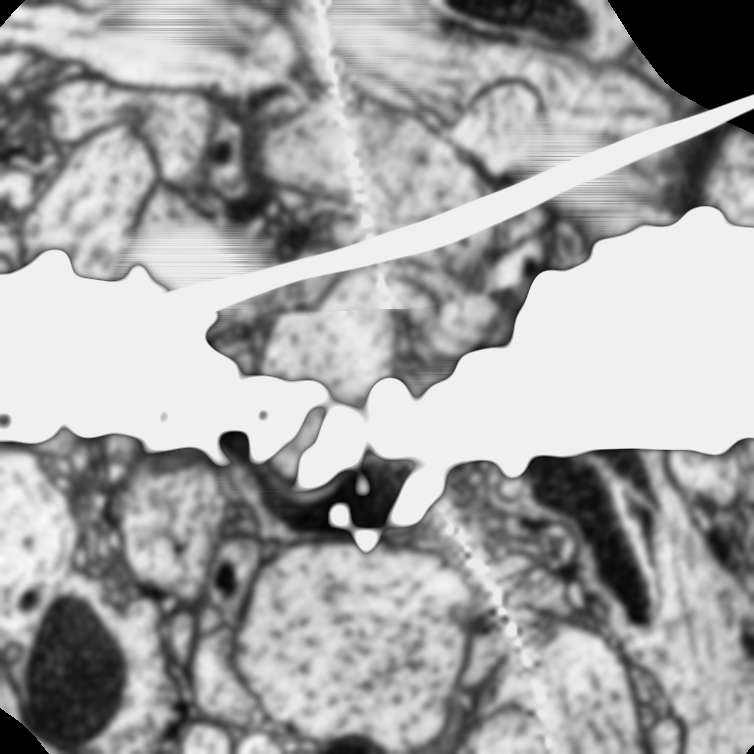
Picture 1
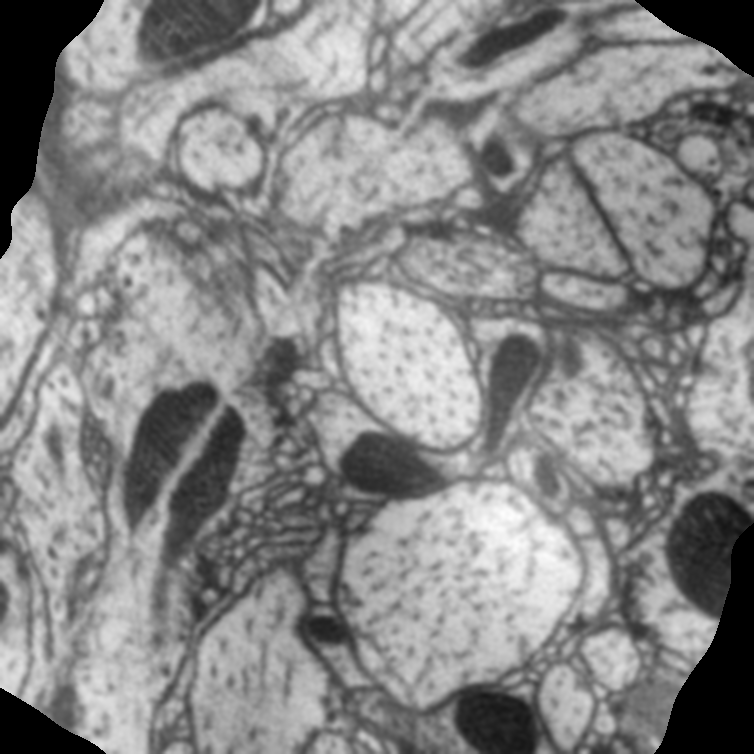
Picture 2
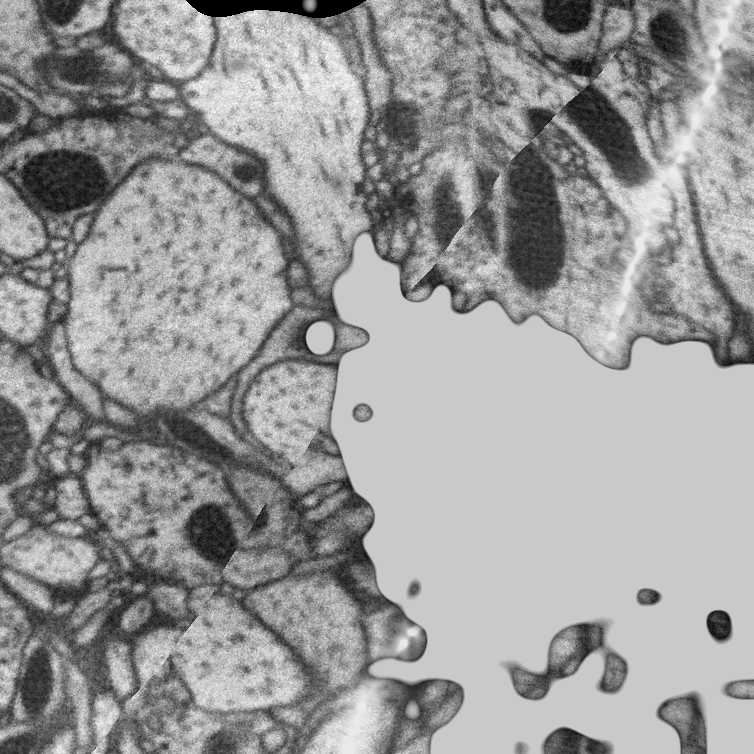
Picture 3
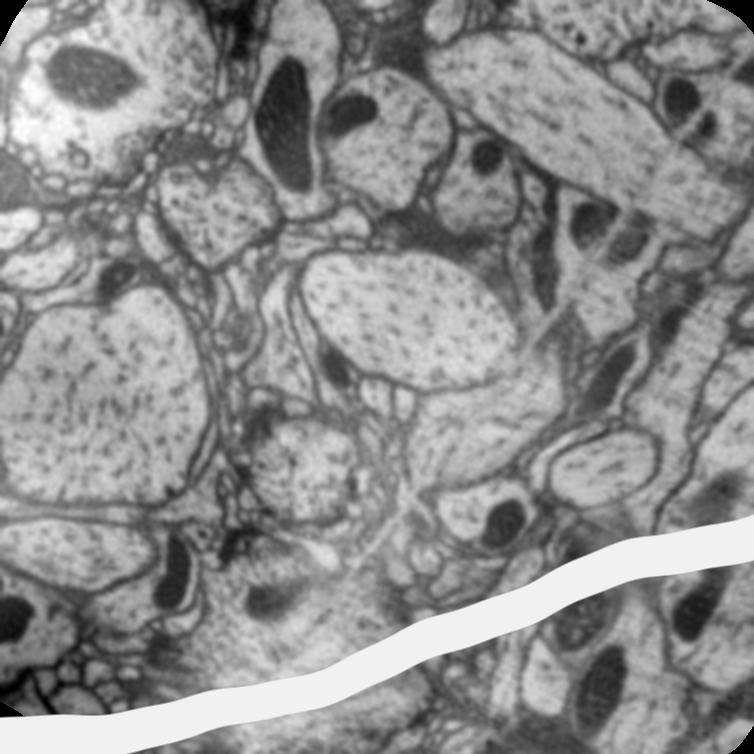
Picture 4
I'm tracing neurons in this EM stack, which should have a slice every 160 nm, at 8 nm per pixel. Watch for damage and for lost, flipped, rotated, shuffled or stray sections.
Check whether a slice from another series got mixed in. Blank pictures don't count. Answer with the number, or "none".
none

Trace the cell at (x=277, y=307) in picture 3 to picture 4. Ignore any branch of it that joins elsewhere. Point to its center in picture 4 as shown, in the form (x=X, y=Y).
(x=102, y=402)

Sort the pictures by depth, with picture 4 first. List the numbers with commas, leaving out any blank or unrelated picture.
4, 1, 2, 3

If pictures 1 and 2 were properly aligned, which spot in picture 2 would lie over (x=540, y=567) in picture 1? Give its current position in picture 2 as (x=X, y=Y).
(x=245, y=568)

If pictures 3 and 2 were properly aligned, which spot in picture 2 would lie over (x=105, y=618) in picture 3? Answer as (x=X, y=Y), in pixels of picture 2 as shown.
(x=706, y=337)

